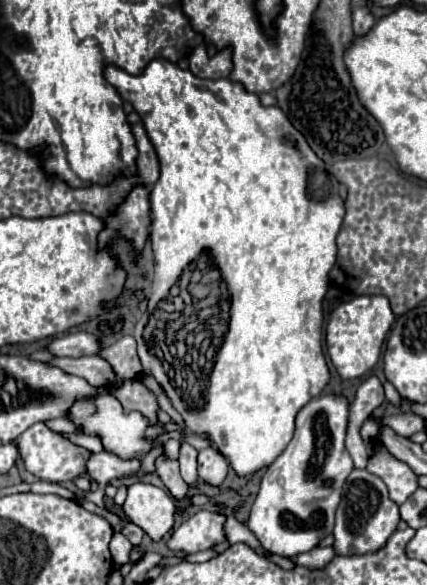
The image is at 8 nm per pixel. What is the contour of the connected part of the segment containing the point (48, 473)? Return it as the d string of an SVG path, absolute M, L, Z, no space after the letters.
M38 422L38 424L30 426L28 430L24 430L24 434L20 434L20 438L16 438L16 446L18 446L18 452L20 452L22 460L24 460L24 468L30 474L34 474L40 480L58 482L58 484L70 482L70 480L78 478L80 474L84 474L88 454L92 454L90 450L72 444L60 432L50 430L44 422Z

